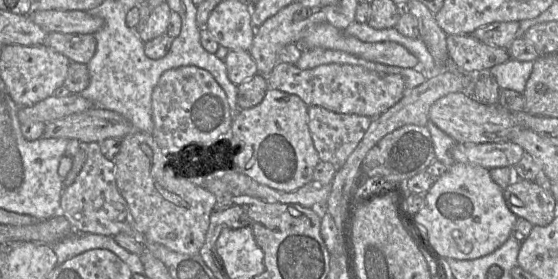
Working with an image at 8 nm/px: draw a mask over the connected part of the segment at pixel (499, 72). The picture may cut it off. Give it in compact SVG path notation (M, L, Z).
M508 59L490 68L489 72L495 77L500 89L510 89L523 94L533 66L534 61Z

